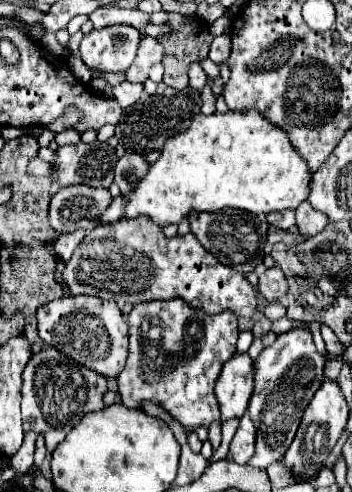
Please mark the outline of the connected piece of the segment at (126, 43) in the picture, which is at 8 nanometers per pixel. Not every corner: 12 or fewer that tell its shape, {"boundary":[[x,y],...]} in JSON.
{"boundary":[[91,30],[81,60],[99,72],[125,72],[141,32]]}

